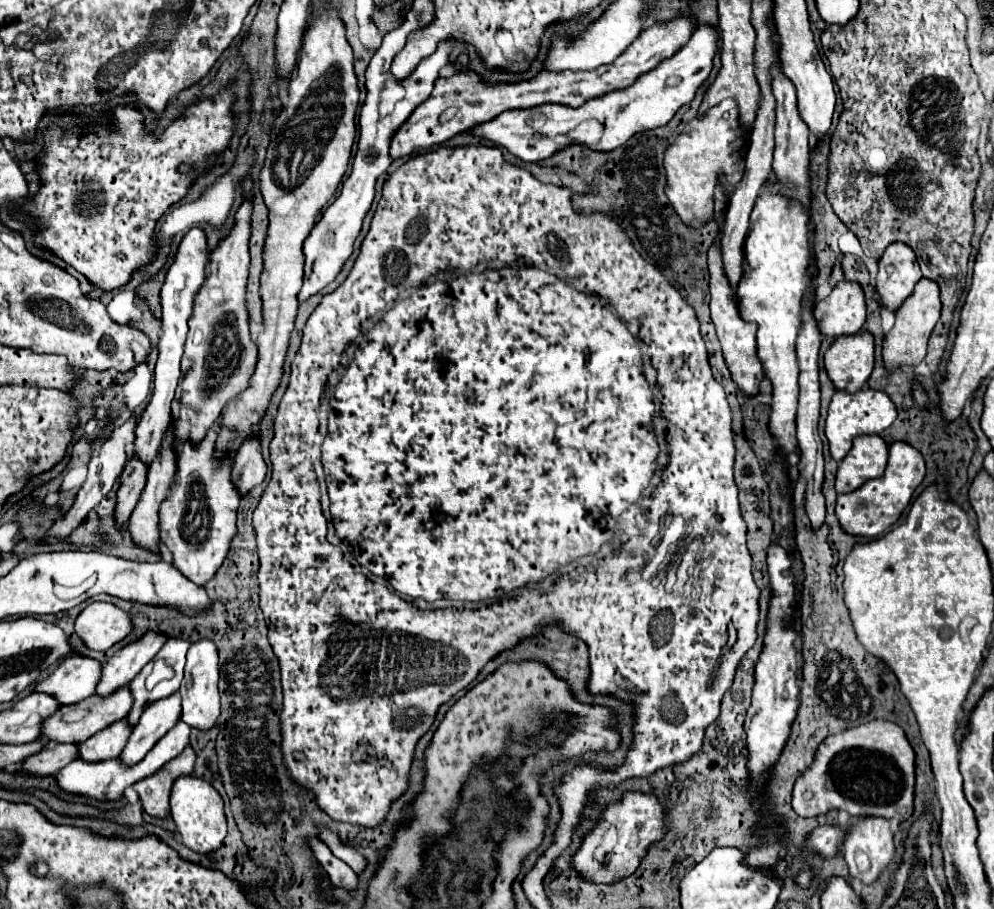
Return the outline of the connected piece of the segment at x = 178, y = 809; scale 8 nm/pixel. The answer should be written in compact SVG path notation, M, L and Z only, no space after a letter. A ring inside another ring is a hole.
M182 775L174 781L170 793L170 815L176 823L182 843L196 853L210 853L218 849L226 837L226 815L222 795L204 779L194 775Z

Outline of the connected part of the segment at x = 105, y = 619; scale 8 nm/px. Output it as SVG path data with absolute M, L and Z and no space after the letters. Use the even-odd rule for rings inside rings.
M94 601L76 619L74 631L88 649L106 651L132 629L130 617L112 603Z

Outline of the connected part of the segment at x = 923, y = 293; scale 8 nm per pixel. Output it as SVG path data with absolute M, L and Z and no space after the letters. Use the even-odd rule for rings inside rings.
M922 277L918 287L914 287L914 295L910 295L910 299L906 299L906 303L896 311L896 323L884 339L886 367L890 367L890 369L902 367L902 365L916 367L924 359L928 339L932 335L934 325L940 319L940 309L942 309L942 303L940 303L940 295L938 295L938 283L934 283L934 279Z

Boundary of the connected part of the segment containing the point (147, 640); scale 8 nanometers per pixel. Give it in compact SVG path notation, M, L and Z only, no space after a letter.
M148 629L140 639L118 649L116 655L112 655L104 663L102 679L96 687L96 693L108 695L108 693L116 691L118 687L128 685L140 673L140 669L148 661L154 659L154 655L162 649L164 643L166 643L166 635L162 635L160 631Z

